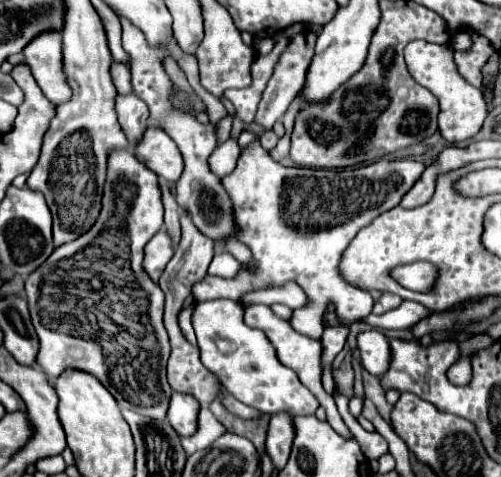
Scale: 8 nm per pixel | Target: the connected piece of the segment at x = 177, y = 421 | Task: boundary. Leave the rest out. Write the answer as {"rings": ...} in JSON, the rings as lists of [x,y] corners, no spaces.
{"rings":[[[174,392],[168,408],[168,422],[172,428],[184,438],[196,432],[196,416],[198,416],[198,402],[192,396],[184,396]]]}

